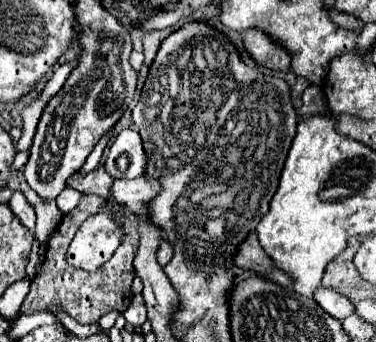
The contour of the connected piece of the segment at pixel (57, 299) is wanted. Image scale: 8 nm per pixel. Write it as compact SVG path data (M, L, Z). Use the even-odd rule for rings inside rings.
M82 196L80 204L64 214L62 222L58 224L58 230L56 234L50 238L48 242L48 250L46 250L46 260L36 276L36 280L32 282L30 286L30 292L20 308L20 314L32 314L32 312L44 312L48 308L62 308L66 310L76 322L80 324L94 324L98 322L100 316L112 312L112 310L118 310L118 312L124 312L128 308L128 304L132 302L132 280L136 276L134 272L134 266L132 266L132 260L134 260L134 254L136 254L136 234L134 236L128 236L124 240L124 244L112 254L112 258L100 266L96 272L84 272L80 268L74 268L74 266L68 266L66 262L66 252L68 252L68 246L74 238L74 232L80 228L80 224L90 216L90 214L96 214L102 206L102 198L100 196Z

